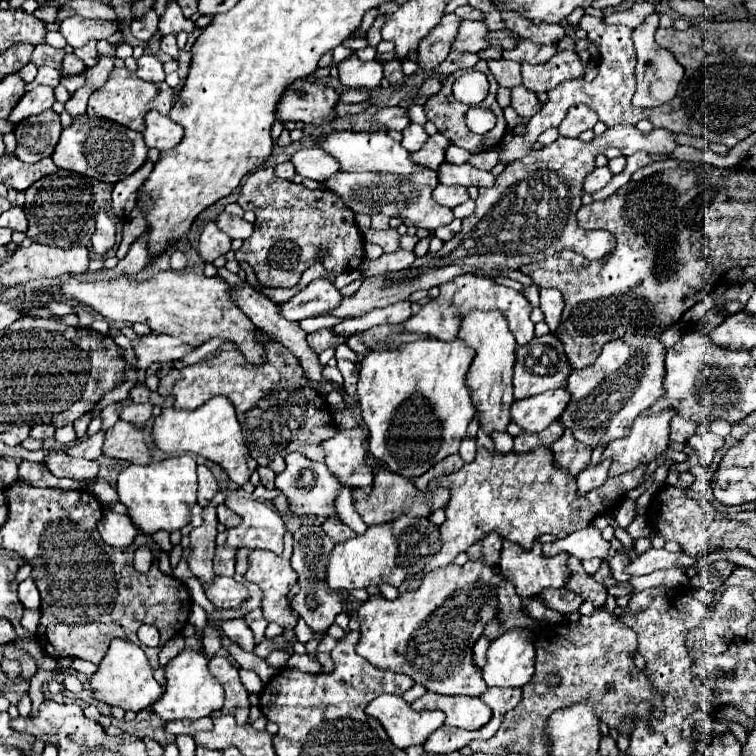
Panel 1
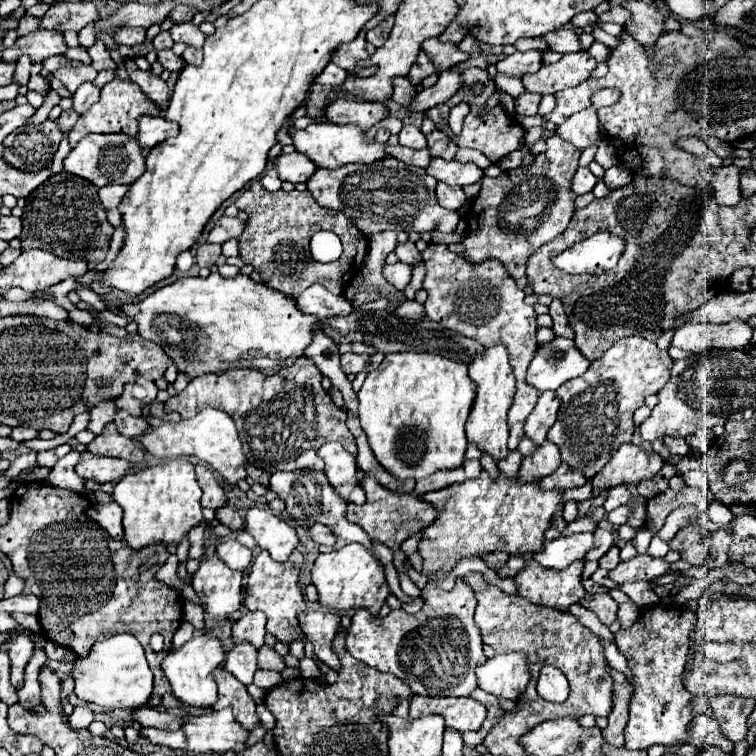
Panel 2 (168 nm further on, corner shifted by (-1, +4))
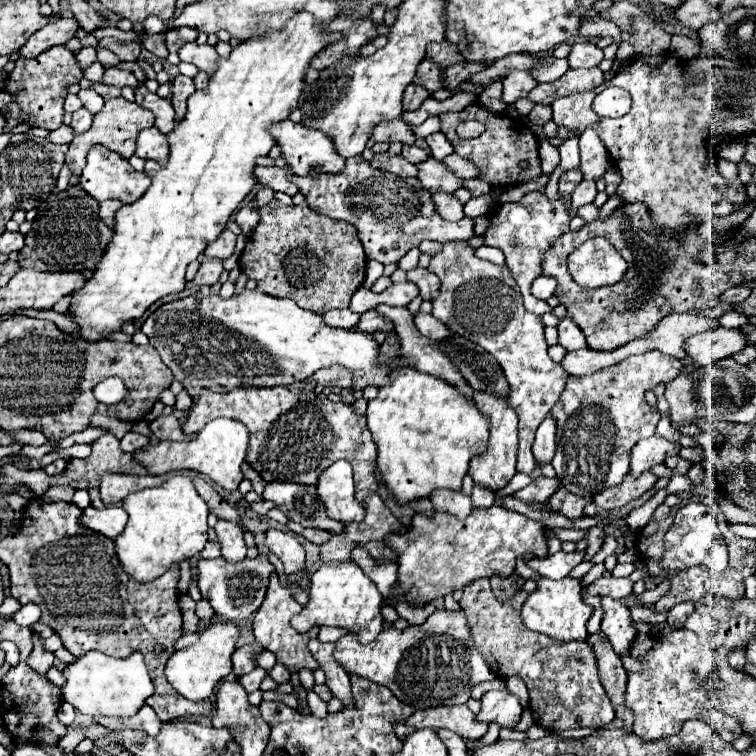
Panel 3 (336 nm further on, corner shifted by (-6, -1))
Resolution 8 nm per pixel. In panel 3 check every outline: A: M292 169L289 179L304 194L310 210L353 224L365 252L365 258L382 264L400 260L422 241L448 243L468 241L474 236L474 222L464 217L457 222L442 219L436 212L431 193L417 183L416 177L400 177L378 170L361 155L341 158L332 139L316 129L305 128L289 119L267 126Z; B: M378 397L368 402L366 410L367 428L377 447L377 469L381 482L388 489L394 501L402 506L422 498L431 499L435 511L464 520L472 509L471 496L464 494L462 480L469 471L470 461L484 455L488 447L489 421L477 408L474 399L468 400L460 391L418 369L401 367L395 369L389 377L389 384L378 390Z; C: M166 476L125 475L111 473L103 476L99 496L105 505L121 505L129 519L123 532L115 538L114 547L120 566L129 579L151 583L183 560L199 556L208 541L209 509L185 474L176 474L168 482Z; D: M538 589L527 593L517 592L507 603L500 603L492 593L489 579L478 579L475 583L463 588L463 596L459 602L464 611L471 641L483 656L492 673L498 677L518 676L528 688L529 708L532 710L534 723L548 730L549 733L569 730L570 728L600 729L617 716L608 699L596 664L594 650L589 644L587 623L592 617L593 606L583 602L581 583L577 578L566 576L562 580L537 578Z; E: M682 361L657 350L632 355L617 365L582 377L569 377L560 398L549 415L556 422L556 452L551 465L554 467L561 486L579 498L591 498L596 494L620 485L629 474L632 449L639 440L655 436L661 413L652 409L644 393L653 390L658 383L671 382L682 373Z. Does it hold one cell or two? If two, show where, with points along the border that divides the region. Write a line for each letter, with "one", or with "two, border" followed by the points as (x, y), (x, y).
A: two, border (345, 159), (343, 168), (334, 173), (320, 172), (312, 176), (293, 175)
B: two, border (460, 491), (439, 488), (431, 498)
C: two, border (164, 482), (157, 486), (134, 491), (120, 504)
D: two, border (528, 594), (522, 604), (520, 616), (529, 630), (562, 643), (573, 640), (586, 641)
E: one

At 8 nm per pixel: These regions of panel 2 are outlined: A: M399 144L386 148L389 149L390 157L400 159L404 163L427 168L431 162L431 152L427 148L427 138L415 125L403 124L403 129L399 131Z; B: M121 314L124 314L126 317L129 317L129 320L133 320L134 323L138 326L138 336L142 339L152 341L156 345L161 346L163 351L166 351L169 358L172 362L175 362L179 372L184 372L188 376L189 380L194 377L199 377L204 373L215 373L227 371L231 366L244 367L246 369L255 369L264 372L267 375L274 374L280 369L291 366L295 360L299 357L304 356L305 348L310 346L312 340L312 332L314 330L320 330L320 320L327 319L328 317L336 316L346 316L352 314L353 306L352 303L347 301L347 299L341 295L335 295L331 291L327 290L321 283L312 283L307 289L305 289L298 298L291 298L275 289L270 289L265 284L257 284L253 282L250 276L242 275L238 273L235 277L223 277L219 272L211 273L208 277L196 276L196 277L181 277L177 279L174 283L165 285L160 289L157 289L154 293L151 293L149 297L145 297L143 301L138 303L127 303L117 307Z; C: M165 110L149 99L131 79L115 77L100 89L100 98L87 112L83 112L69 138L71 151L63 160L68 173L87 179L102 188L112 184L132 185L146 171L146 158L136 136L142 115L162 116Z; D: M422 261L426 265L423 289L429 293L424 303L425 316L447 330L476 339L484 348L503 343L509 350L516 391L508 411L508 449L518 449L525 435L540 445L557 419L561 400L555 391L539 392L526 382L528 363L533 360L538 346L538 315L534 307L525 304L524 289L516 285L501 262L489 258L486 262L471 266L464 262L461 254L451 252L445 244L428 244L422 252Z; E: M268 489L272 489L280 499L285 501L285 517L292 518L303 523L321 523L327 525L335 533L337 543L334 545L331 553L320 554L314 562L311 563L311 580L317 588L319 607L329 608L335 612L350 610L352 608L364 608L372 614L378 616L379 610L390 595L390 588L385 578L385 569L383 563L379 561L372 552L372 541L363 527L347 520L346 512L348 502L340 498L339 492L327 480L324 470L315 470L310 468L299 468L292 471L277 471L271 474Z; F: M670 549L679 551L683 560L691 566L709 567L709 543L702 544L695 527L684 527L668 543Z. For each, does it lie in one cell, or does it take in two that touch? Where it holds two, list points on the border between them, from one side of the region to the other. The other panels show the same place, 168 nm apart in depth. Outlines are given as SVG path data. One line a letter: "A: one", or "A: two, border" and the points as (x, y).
A: two, border (399, 144), (411, 148), (426, 146)
B: two, border (294, 298), (295, 306), (299, 310), (312, 314), (319, 320)
C: two, border (135, 136), (125, 132), (88, 132), (72, 148)
D: two, border (540, 392), (534, 407), (524, 420), (523, 432), (525, 434)
E: two, border (334, 548), (338, 548), (351, 541), (357, 541), (371, 550)
F: one

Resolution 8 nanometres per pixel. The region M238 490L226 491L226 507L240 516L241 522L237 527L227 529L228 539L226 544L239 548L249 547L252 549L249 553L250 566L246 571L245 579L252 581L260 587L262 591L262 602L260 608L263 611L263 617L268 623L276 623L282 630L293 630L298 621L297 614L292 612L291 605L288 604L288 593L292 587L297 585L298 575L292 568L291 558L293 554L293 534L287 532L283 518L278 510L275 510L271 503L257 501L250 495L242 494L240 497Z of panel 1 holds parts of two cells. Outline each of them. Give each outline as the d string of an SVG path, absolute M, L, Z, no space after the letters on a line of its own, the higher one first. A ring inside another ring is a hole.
M238 490L226 491L225 502L226 507L234 511L236 515L240 516L241 522L237 527L227 529L228 539L226 544L239 548L249 547L250 549L262 549L270 551L276 555L281 555L284 552L284 540L283 537L287 533L287 528L284 525L283 518L278 510L275 510L271 503L257 501L256 498L250 497L250 495L242 494L240 497L238 493L234 493Z
M290 532L285 533L283 540L284 552L281 555L276 555L267 550L253 549L249 553L250 566L243 576L260 587L263 595L260 608L266 621L278 624L282 630L293 630L296 628L299 619L297 614L292 612L291 605L288 604L288 593L290 593L292 587L297 585L298 579L298 575L291 564L294 544L293 534Z

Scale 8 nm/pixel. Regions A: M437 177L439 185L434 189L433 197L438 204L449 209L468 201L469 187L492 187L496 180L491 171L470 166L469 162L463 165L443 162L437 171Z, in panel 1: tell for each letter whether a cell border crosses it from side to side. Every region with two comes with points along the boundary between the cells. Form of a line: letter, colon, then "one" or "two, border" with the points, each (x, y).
A: two, border (439, 184), (460, 184), (467, 188)

